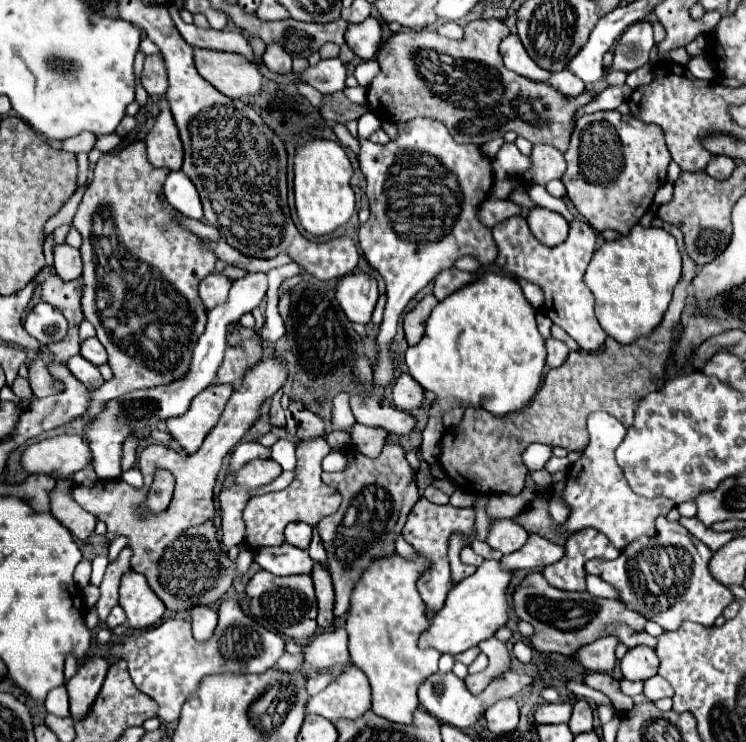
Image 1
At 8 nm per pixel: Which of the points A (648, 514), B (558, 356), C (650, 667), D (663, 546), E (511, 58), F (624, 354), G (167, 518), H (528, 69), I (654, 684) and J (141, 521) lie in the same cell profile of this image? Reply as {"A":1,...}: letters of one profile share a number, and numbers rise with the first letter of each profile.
{"A":1,"B":2,"C":3,"D":4,"E":5,"F":6,"G":7,"H":5,"I":8,"J":7}

